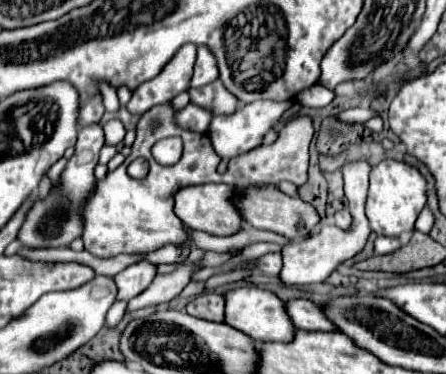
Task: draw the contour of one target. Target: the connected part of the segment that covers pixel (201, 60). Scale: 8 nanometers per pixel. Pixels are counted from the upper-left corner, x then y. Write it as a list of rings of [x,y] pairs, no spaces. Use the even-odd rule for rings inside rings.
[[[198,47],[192,87],[204,87],[208,83],[214,83],[216,79],[218,79],[218,65],[214,61],[214,55],[206,47]]]

